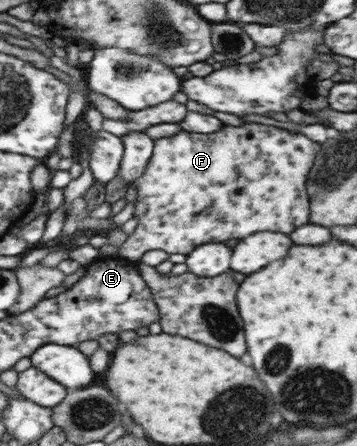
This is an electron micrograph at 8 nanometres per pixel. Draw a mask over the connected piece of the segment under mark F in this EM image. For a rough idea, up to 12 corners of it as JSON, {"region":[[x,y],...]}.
{"region":[[248,121],[155,140],[116,256],[309,219],[320,143]]}

